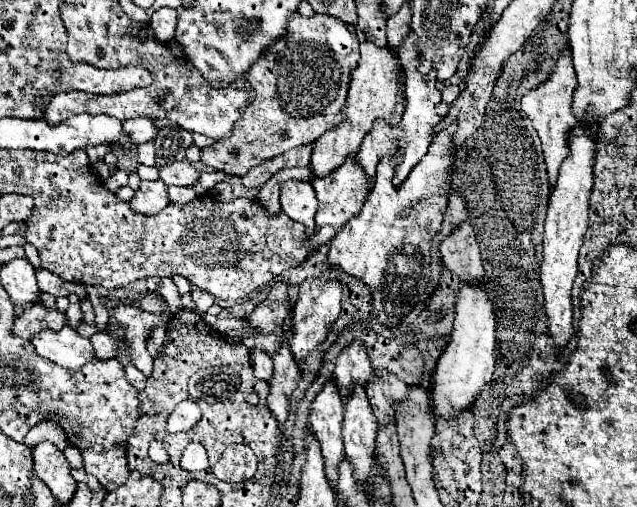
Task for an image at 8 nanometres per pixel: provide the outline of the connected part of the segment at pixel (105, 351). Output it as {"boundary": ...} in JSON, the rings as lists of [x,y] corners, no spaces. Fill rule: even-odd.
{"boundary":[[[96,332],[92,338],[90,338],[94,350],[96,350],[96,356],[100,360],[108,360],[108,358],[118,358],[120,352],[118,352],[118,340],[108,334],[108,332]]]}

